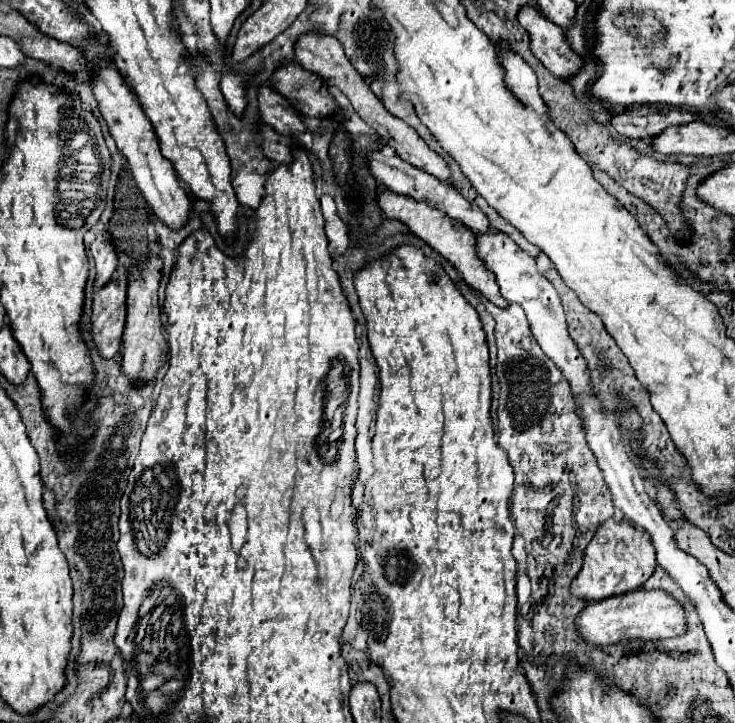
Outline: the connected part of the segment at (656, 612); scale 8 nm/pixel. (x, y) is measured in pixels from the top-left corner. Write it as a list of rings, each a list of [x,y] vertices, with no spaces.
[[[632,590],[602,602],[590,602],[576,618],[582,638],[594,646],[610,646],[620,640],[660,640],[686,634],[686,610],[666,590]]]

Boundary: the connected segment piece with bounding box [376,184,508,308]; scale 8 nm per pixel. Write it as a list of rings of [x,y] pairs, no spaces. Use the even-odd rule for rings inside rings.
[[[384,184],[378,186],[378,192],[376,192],[376,200],[378,200],[378,206],[380,210],[384,212],[386,218],[392,218],[392,220],[400,220],[404,226],[408,226],[408,230],[412,234],[416,234],[418,238],[422,238],[430,248],[434,248],[438,254],[442,254],[446,260],[450,260],[454,264],[454,268],[462,274],[464,282],[474,288],[476,292],[480,292],[488,302],[496,304],[498,308],[508,308],[508,300],[504,300],[500,296],[500,288],[496,284],[496,278],[494,274],[486,268],[486,264],[478,258],[476,254],[476,236],[464,228],[460,222],[444,216],[444,212],[424,204],[424,202],[418,202],[410,196],[404,196],[404,194],[396,194],[392,192],[390,188],[386,188]]]

